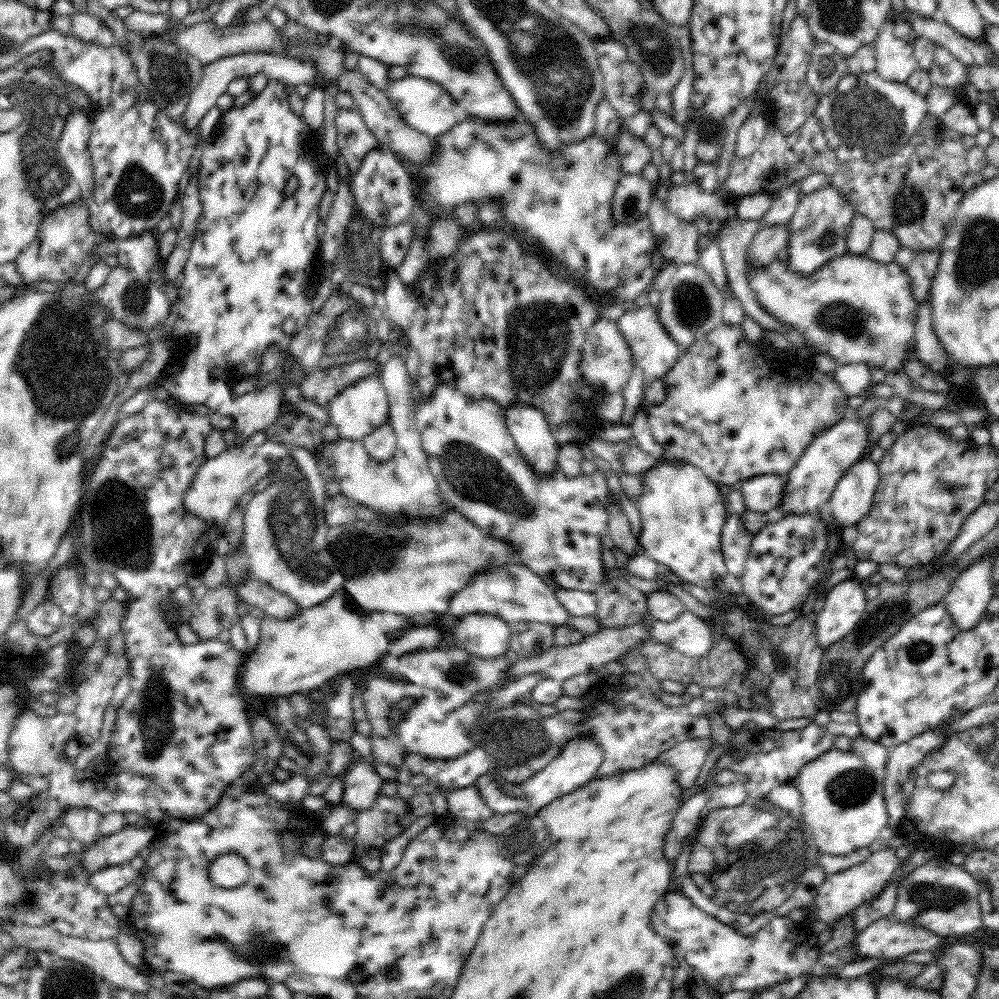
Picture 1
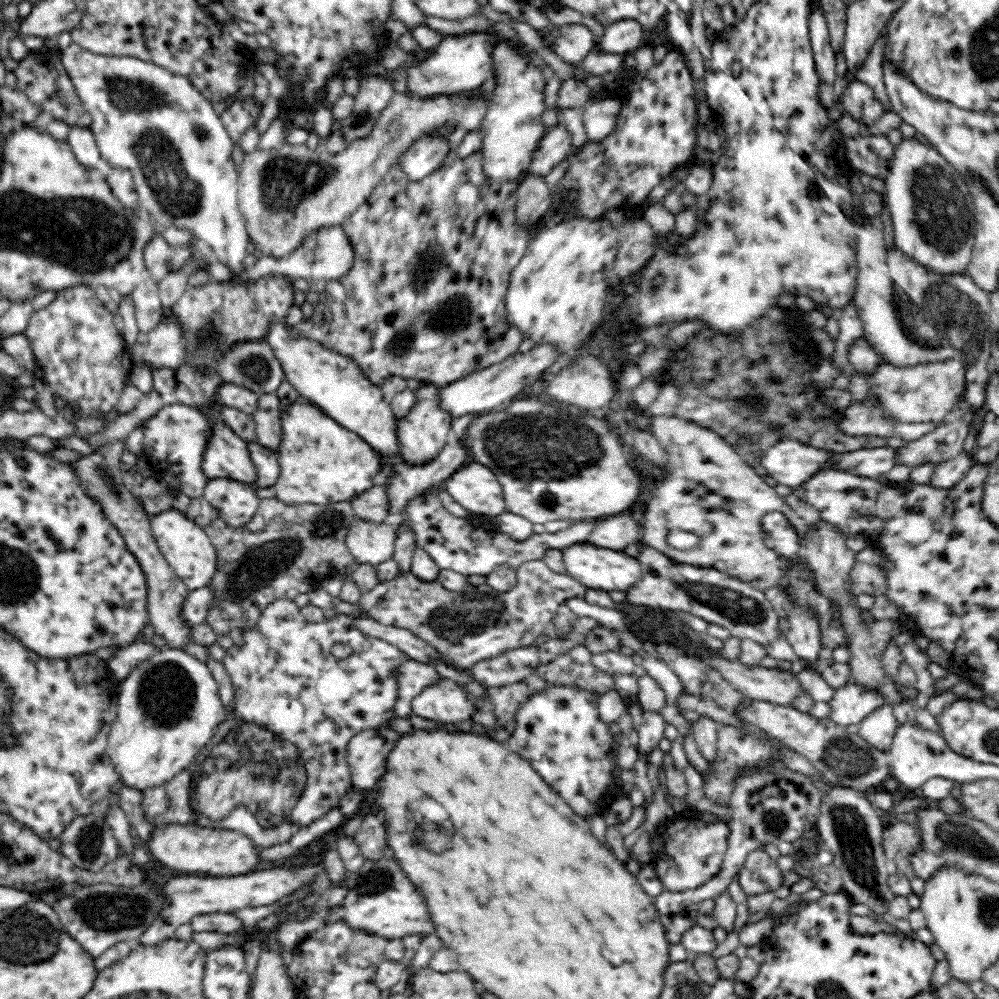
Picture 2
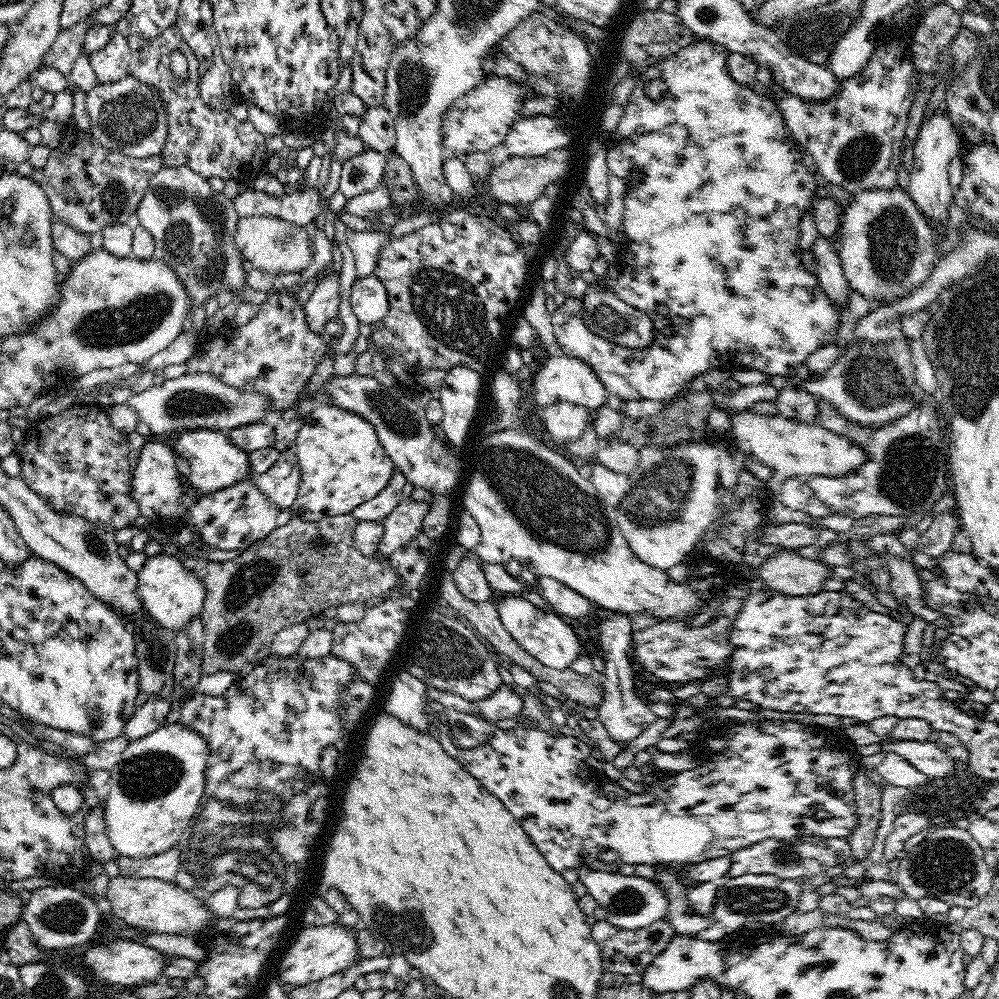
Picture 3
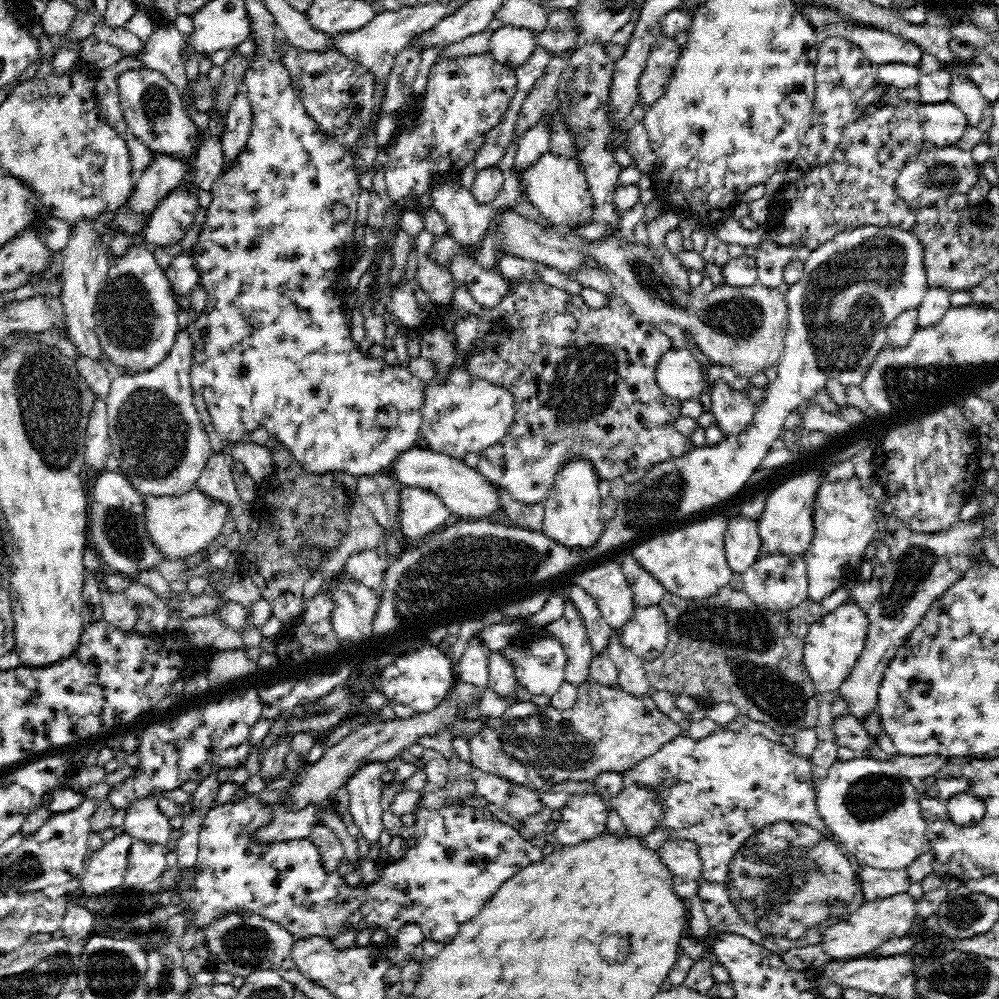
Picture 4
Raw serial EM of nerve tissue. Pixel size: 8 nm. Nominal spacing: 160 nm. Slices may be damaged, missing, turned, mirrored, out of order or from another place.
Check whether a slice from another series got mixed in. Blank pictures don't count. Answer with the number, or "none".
none

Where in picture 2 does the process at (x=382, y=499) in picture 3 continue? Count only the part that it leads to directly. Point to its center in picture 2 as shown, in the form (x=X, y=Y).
(x=371, y=507)

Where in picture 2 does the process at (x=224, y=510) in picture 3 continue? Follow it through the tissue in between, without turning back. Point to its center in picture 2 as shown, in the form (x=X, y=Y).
(x=233, y=501)

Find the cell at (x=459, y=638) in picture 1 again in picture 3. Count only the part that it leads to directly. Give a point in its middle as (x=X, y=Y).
(x=470, y=581)

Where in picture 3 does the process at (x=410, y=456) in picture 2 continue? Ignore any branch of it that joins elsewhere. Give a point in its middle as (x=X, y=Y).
(x=463, y=401)

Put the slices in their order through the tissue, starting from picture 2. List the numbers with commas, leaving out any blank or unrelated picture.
2, 4, 3, 1

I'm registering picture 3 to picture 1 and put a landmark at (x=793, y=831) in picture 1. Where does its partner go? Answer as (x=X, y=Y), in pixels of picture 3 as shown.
(x=204, y=819)

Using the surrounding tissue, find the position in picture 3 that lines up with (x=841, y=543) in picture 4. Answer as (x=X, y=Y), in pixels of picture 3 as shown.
(x=176, y=511)

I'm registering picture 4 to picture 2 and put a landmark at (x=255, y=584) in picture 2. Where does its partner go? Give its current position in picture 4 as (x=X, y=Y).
(x=757, y=700)

